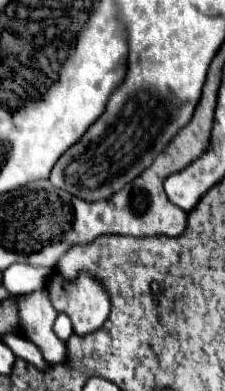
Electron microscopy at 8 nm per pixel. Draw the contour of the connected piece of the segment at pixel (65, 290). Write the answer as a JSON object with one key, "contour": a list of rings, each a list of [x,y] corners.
{"contour":[[[53,272],[53,276],[47,280],[47,292],[51,298],[51,304],[57,312],[65,312],[73,322],[73,332],[93,332],[101,328],[101,324],[109,318],[111,312],[111,296],[107,294],[105,284],[99,284],[95,276],[89,272],[77,274],[73,280],[67,280],[59,272]]]}

